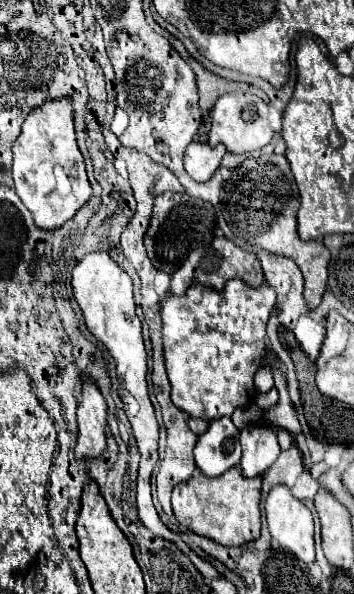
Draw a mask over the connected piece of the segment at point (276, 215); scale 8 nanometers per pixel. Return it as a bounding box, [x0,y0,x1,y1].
[223,154,329,310]

